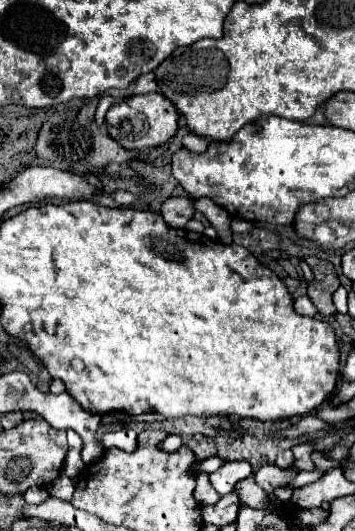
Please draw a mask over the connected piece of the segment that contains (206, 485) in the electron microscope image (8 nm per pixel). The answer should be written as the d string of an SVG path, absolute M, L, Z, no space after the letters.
M201 472L201 474L197 474L197 488L195 488L195 492L193 492L193 496L195 496L195 500L199 502L199 504L215 504L221 496L215 492L215 488L211 486L211 482L209 482L209 474L205 474L205 472Z

